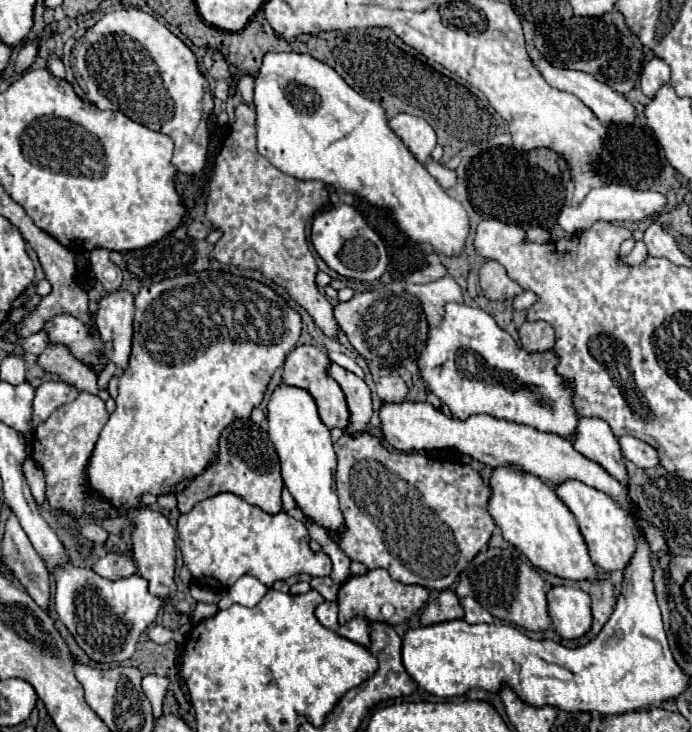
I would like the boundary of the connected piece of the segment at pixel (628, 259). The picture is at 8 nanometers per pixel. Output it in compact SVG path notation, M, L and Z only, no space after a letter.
M638 242L638 244L634 246L634 250L632 250L628 256L622 256L620 260L622 260L622 264L626 264L626 266L638 266L638 264L644 262L646 258L648 258L646 246L644 246L642 242Z

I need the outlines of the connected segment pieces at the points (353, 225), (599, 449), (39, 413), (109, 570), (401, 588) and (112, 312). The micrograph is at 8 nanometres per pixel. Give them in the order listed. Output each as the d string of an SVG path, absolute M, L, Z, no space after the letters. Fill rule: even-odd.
M342 204L320 212L312 222L312 244L320 258L336 270L344 278L360 280L360 282L374 282L378 280L388 266L388 254L382 238L366 224L366 220L358 214L356 208Z
M582 418L572 444L582 456L600 464L612 478L628 488L628 472L622 460L620 444L604 420Z
M42 382L34 392L32 400L32 428L44 422L58 406L72 402L78 396L78 390L66 382Z
M110 552L108 556L100 558L94 564L94 572L104 578L116 580L122 576L132 576L136 572L136 564L134 564L134 558L130 556L130 552L122 552L122 554Z
M376 568L376 570L368 570L362 576L350 576L340 584L340 592L338 592L338 622L346 624L352 618L364 618L366 622L386 622L386 624L400 624L404 620L408 620L412 614L416 614L428 600L430 590L424 586L408 586L402 582L396 582L390 578L388 570L384 568ZM390 604L394 606L394 614L390 618L386 618L382 614L382 608Z
M116 290L104 296L96 312L96 328L104 342L104 354L108 362L116 364L122 372L128 366L130 342L132 342L132 316L134 298L128 290Z

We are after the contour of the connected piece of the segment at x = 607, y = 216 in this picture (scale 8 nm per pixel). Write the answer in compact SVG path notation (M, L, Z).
M610 184L610 186L600 186L590 190L586 200L580 206L564 206L558 224L568 232L568 234L580 234L588 230L594 222L606 220L606 222L618 222L618 220L630 220L630 222L640 222L644 218L652 218L660 212L664 212L666 206L666 196L654 190L636 190L630 186L622 184Z

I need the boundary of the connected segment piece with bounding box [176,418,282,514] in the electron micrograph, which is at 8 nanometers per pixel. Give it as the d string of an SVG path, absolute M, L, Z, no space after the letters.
M238 418L236 422L230 422L220 436L220 452L218 462L214 462L208 470L204 470L200 476L196 476L186 490L176 494L178 498L178 510L182 514L190 512L196 502L202 502L210 496L216 496L220 492L232 492L246 500L248 504L260 506L268 514L276 514L282 510L282 476L280 476L280 460L274 450L274 444L268 438L268 432L262 430L252 420Z

